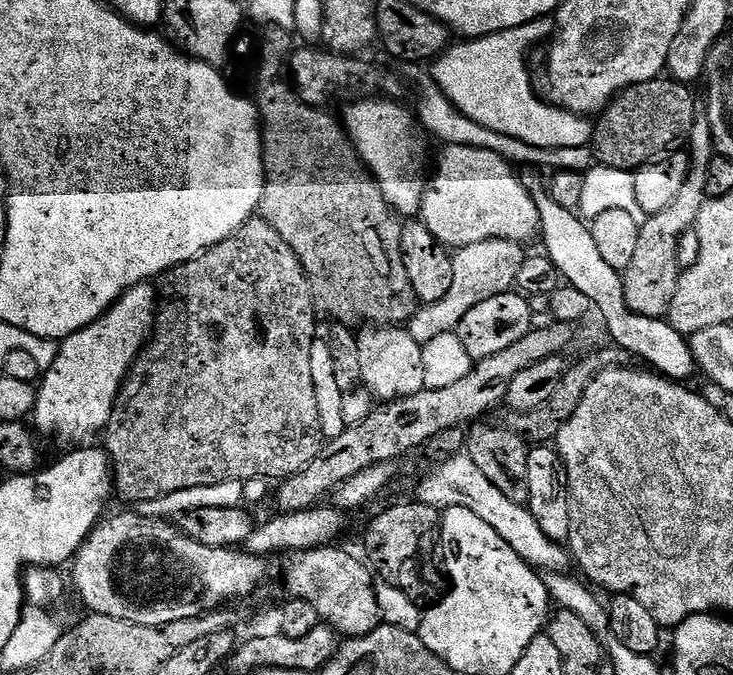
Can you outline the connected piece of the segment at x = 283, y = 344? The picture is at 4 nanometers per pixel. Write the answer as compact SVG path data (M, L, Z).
M248 220L230 238L218 242L213 248L207 248L201 256L195 256L190 262L173 268L167 273L164 282L164 292L162 288L158 296L155 333L121 386L116 405L112 407L112 416L108 419L108 427L102 436L103 447L112 461L115 495L121 496L128 503L125 505L137 506L154 499L166 498L180 490L214 486L215 483L254 478L283 482L306 470L306 466L314 462L326 443L318 418L318 398L314 398L314 378L310 375L310 350L312 343L318 338L318 313L302 262L298 262L294 250L290 250L290 246L282 242L282 234L278 234L278 230L274 230L274 226L270 226L265 220Z

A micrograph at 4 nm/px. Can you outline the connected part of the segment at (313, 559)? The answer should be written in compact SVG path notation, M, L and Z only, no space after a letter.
M325 546L297 552L288 564L287 595L310 602L310 606L318 610L321 621L344 638L365 636L382 623L376 597L377 581L369 565L357 556L343 552L340 546Z

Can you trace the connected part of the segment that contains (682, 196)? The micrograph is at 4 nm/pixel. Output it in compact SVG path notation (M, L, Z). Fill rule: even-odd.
M697 111L696 121L686 148L690 153L690 163L688 172L684 175L682 190L678 190L674 202L670 202L670 206L666 206L666 210L647 217L646 222L640 225L638 247L634 249L634 259L630 261L630 266L624 268L622 273L625 307L634 314L645 315L646 318L667 317L670 302L674 302L674 290L678 290L682 271L678 262L678 242L682 238L682 234L693 231L704 201L709 199L706 194L706 170L713 167L714 164L714 160L712 160L714 145L712 143L712 131L708 125L707 111Z

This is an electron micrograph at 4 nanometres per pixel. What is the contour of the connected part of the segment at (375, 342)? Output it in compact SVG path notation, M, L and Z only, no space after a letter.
M364 326L359 329L357 335L359 361L362 366L362 384L365 389L377 401L387 402L410 398L410 394L423 392L426 382L424 368L422 366L422 346L408 333L404 326Z

